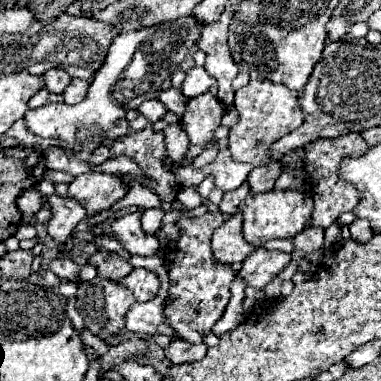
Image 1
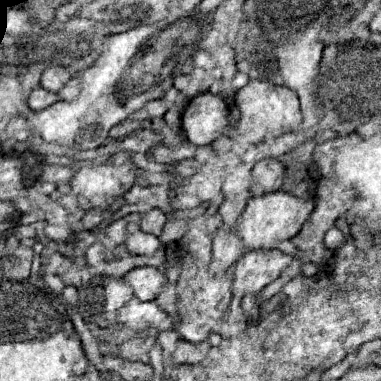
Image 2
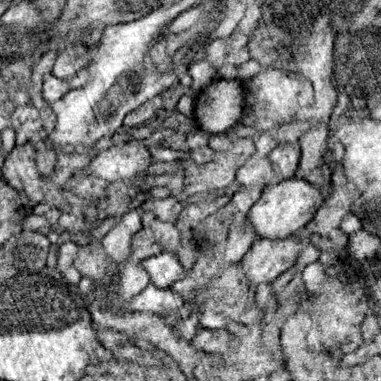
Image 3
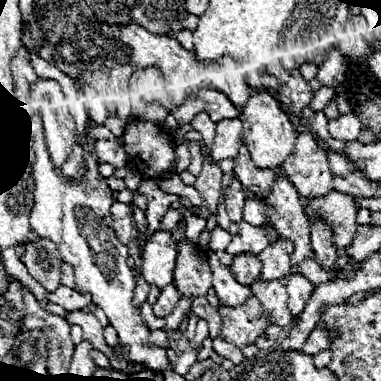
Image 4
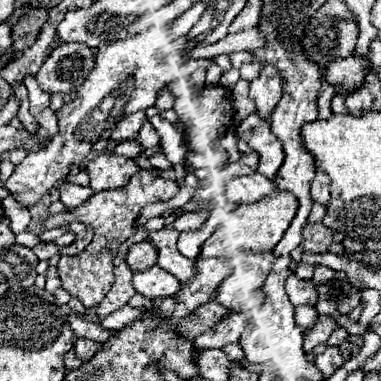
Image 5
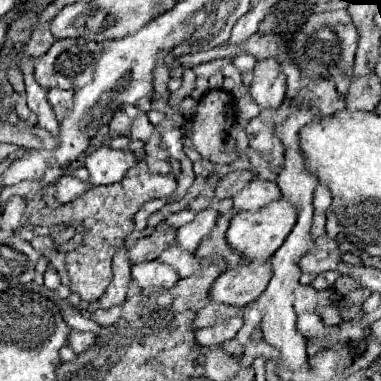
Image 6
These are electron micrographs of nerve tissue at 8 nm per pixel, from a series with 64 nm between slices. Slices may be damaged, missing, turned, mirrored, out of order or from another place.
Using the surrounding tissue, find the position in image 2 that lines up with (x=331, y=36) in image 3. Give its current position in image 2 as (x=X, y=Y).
(x=318, y=50)

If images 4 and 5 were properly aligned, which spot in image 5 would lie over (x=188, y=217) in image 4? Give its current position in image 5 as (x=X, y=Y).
(x=160, y=187)

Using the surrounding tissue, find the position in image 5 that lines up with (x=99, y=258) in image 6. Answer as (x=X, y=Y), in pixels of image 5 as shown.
(x=101, y=263)

